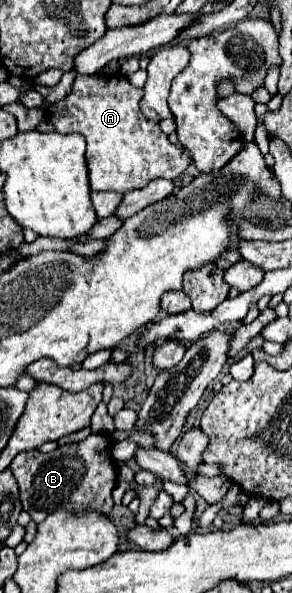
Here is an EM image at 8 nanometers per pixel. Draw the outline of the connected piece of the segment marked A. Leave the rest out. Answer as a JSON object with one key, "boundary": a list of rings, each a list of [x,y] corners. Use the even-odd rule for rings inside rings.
{"boundary":[[[77,74],[75,82],[73,82],[71,94],[69,94],[67,98],[59,100],[57,104],[49,106],[49,120],[51,120],[51,124],[55,126],[57,132],[79,132],[79,134],[83,134],[83,136],[87,138],[87,168],[89,168],[89,186],[91,186],[91,190],[111,190],[111,192],[125,194],[125,192],[129,192],[129,190],[147,186],[147,184],[149,184],[151,180],[155,180],[155,178],[175,180],[175,178],[181,176],[181,174],[185,172],[185,168],[189,166],[189,154],[183,152],[183,150],[179,150],[177,146],[173,146],[173,144],[167,140],[167,136],[161,132],[159,124],[157,124],[157,122],[149,122],[149,120],[141,114],[141,110],[139,110],[141,94],[143,94],[143,90],[141,90],[141,88],[135,88],[125,76],[103,76],[103,74],[101,74],[101,76],[87,76],[87,74]]]}

